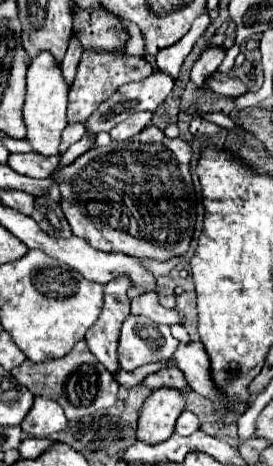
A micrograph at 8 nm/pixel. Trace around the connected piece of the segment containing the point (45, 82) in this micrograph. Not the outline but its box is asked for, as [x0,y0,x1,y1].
[23,54,67,156]

